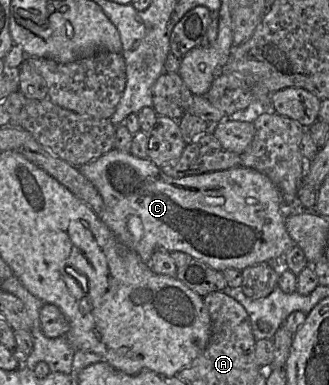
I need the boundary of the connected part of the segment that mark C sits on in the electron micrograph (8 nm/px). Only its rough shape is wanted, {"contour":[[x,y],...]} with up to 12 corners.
{"contour":[[116,149],[78,167],[148,263],[224,271],[296,245],[259,171],[174,178]]}

